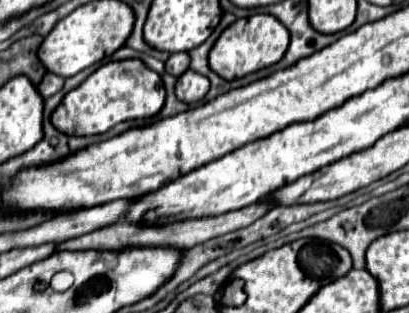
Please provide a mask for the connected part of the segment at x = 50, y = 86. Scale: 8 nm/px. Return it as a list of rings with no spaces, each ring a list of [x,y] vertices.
[[[45,73],[45,77],[37,85],[37,91],[41,93],[41,97],[47,99],[47,97],[55,95],[57,91],[61,91],[61,87],[63,87],[63,77],[59,77],[55,73]]]

